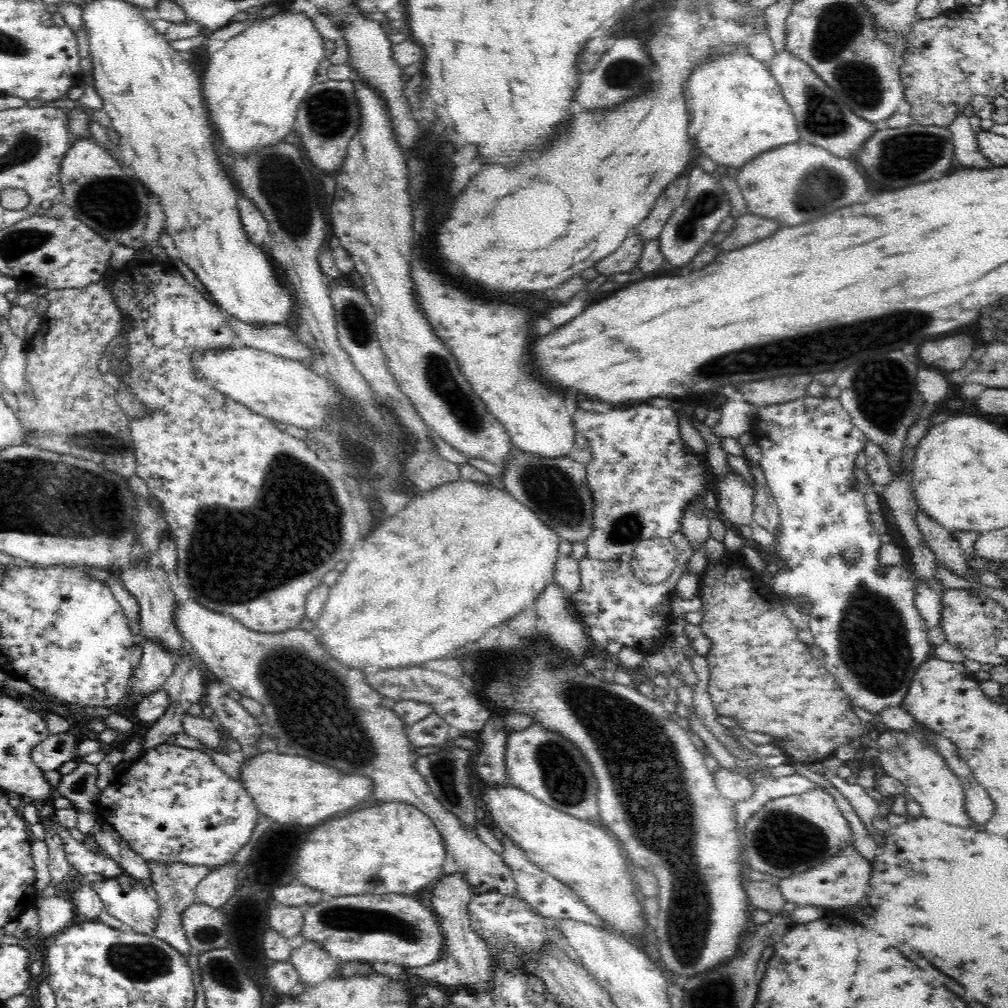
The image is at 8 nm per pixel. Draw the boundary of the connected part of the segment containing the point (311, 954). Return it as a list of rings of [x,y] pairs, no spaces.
[[[306,940],[299,948],[294,949],[289,962],[296,969],[299,982],[302,982],[305,988],[318,986],[320,982],[331,979],[337,968],[328,951],[324,951],[311,940]]]

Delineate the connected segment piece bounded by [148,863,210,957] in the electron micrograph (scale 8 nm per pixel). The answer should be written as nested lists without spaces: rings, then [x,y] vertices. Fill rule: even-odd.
[[[148,863],[150,871],[152,871],[151,880],[153,888],[158,894],[159,904],[159,920],[154,930],[154,936],[163,940],[178,951],[180,955],[188,957],[192,954],[193,949],[186,936],[185,928],[182,922],[182,913],[196,901],[195,891],[198,884],[209,874],[210,868],[206,866],[188,866],[182,863],[174,865],[158,865],[156,863]]]

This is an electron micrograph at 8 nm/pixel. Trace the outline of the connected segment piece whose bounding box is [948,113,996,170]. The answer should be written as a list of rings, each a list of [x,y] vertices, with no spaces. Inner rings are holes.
[[[958,113],[952,124],[948,126],[952,132],[955,156],[963,168],[996,168],[994,163],[988,160],[988,157],[980,151],[977,133],[972,130],[970,117],[964,113]]]

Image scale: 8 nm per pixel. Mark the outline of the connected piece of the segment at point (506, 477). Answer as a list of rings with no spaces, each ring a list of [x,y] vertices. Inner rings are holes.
[[[512,444],[512,456],[506,460],[505,466],[507,466],[507,470],[503,473],[502,480],[506,491],[520,504],[530,508],[546,526],[556,532],[561,540],[568,540],[571,543],[584,543],[587,540],[590,532],[592,532],[594,499],[592,498],[590,485],[588,485],[587,471],[584,464],[580,464],[580,462],[576,462],[568,456],[560,456],[560,458],[528,456]]]

